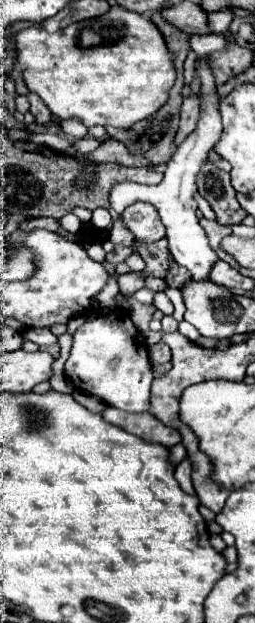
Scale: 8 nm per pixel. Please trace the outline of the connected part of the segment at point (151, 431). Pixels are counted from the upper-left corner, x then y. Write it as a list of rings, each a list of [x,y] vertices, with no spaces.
[[[105,407],[101,417],[107,423],[125,429],[127,433],[141,437],[143,441],[159,443],[159,445],[165,445],[165,447],[171,447],[171,445],[181,441],[179,433],[175,429],[159,423],[157,417],[151,415],[151,413],[125,413],[125,411],[115,409],[115,407]]]

